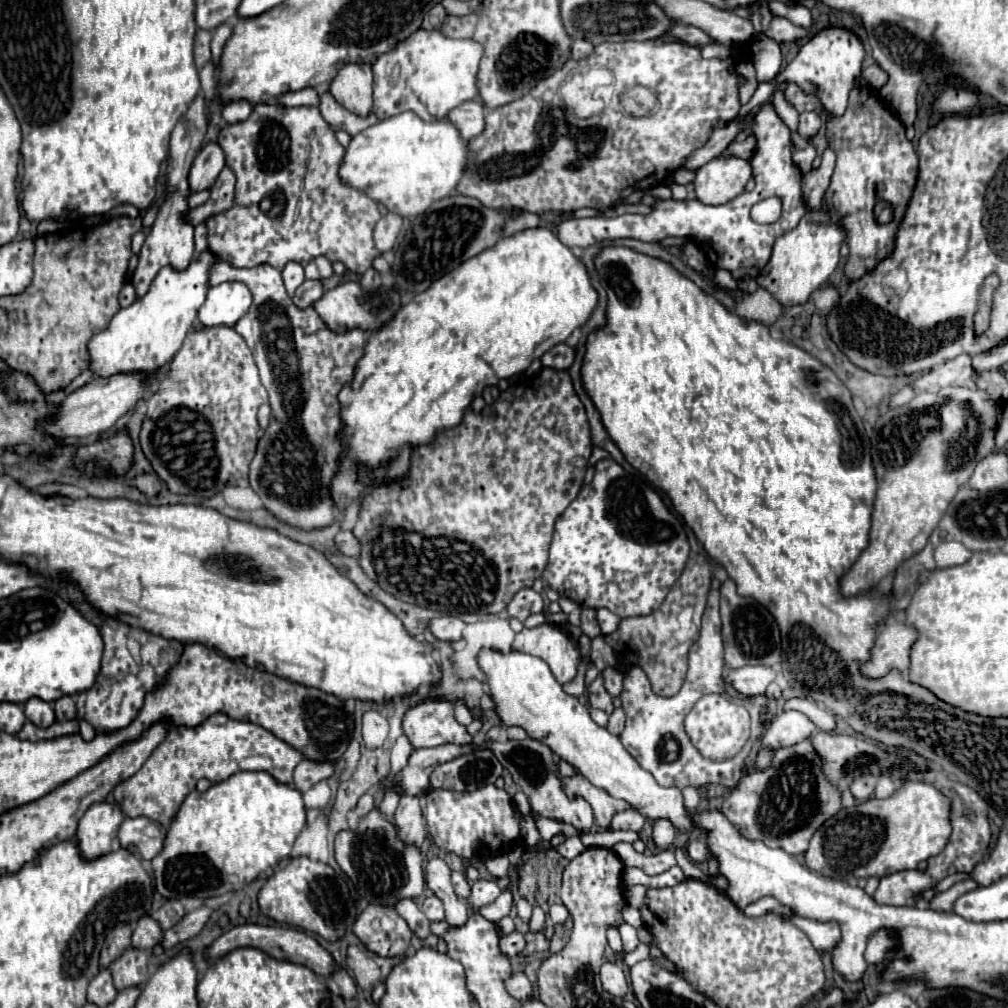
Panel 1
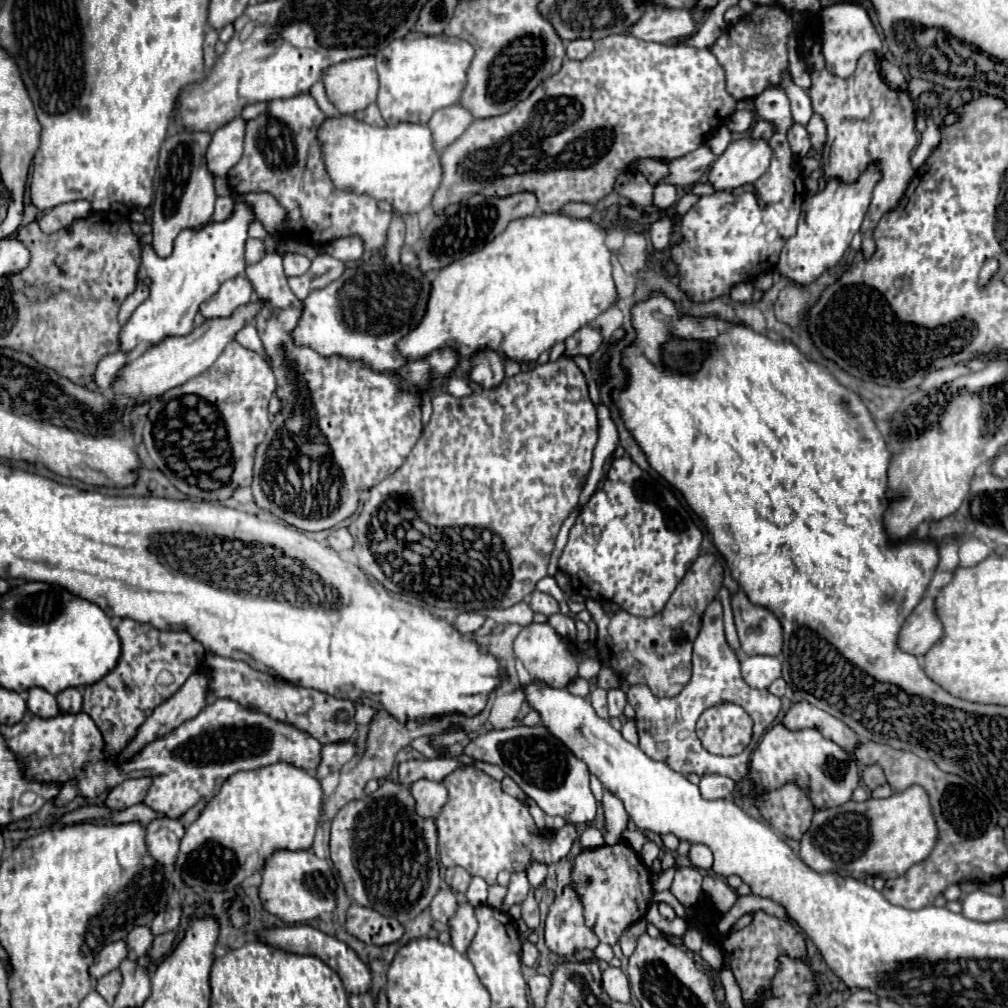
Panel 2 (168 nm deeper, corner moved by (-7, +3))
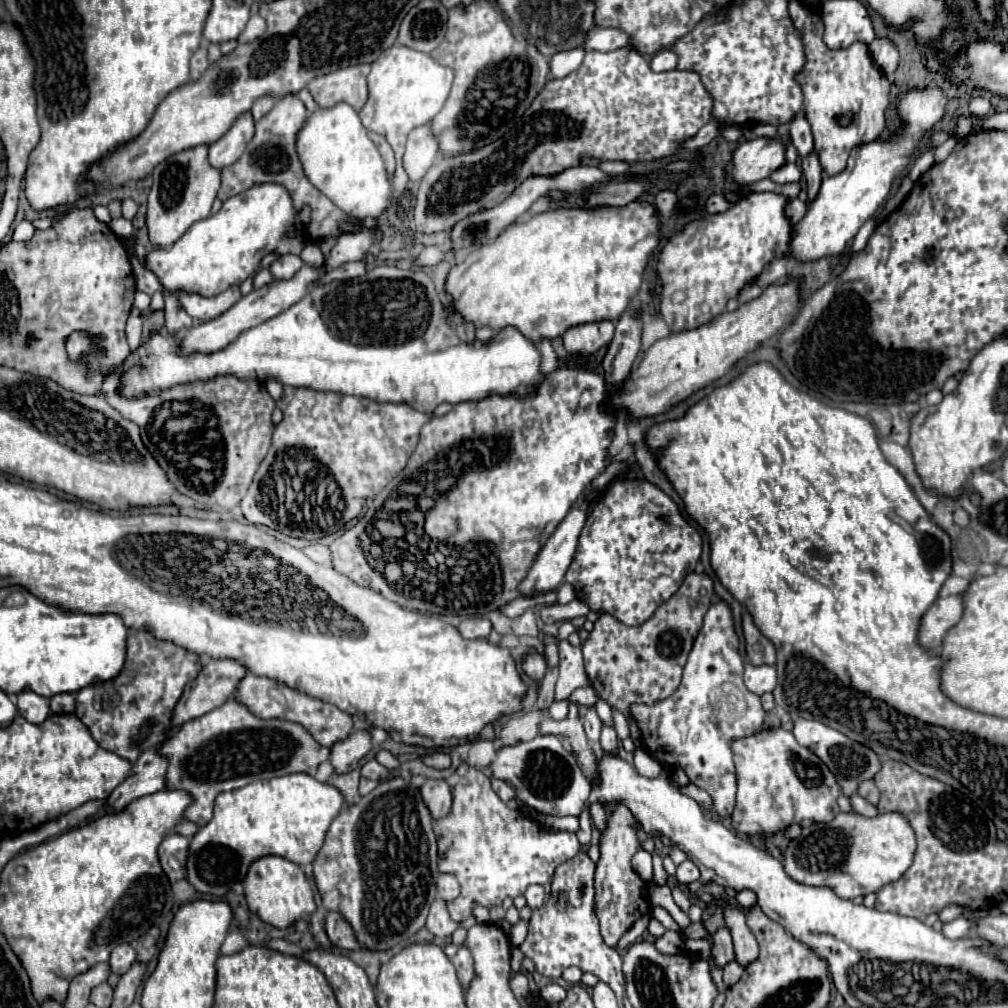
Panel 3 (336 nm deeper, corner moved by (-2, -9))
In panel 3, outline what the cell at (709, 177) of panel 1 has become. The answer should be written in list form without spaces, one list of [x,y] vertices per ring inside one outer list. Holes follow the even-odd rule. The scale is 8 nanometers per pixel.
[[[757,137],[743,141],[733,153],[731,181],[737,185],[753,185],[781,165],[785,165],[785,145],[779,139]]]

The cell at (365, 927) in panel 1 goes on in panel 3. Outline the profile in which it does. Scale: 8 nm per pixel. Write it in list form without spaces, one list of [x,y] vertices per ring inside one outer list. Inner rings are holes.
[[[329,911],[325,915],[325,933],[331,939],[331,943],[339,949],[359,949],[359,943],[355,941],[355,935],[353,935],[353,929],[335,911]]]

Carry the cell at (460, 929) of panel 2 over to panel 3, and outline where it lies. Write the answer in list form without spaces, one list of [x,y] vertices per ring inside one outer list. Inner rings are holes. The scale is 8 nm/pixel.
[[[461,947],[457,951],[457,955],[453,957],[453,965],[457,969],[457,975],[459,975],[459,981],[463,985],[463,989],[467,991],[469,989],[469,983],[473,979],[473,957],[471,957],[471,951],[467,947]]]

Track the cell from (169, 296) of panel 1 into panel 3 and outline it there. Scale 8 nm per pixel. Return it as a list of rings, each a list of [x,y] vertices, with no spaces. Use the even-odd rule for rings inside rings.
[[[261,183],[227,199],[217,215],[211,215],[191,225],[187,233],[179,241],[175,241],[169,251],[161,251],[161,249],[151,251],[147,255],[145,265],[159,277],[159,281],[171,293],[179,289],[187,289],[187,293],[207,293],[207,297],[213,297],[215,293],[221,293],[223,289],[229,289],[231,285],[241,285],[247,277],[251,277],[261,267],[261,259],[269,253],[299,255],[303,245],[295,237],[291,237],[295,219],[297,219],[297,211],[293,207],[289,191],[279,183]]]

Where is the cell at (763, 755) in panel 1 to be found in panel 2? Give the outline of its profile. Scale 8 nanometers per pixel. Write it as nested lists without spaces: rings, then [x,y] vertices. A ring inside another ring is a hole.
[[[780,723],[766,731],[764,739],[750,757],[750,775],[756,785],[776,789],[776,785],[782,785],[784,781],[800,781],[800,785],[808,785],[808,789],[812,789],[816,809],[828,809],[848,801],[860,783],[858,769],[860,763],[854,761],[852,753],[846,753],[832,739],[822,737],[818,729],[794,733],[784,729]]]

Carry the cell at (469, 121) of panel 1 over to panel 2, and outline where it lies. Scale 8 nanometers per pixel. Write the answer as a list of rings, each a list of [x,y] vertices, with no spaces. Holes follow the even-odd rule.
[[[450,105],[432,115],[428,127],[436,137],[436,149],[446,149],[452,145],[474,121],[474,115],[462,105]]]

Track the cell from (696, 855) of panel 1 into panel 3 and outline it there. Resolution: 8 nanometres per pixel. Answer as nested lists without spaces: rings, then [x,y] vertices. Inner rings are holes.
[[[687,859],[685,863],[681,863],[681,865],[677,867],[677,873],[675,873],[675,877],[677,877],[679,885],[681,885],[681,887],[685,887],[685,885],[689,885],[689,883],[697,881],[697,879],[701,877],[701,873],[699,873],[697,865],[695,865],[693,861],[689,861],[689,859]]]

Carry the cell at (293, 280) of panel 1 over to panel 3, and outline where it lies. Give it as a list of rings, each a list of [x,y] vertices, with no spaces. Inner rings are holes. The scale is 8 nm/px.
[[[281,255],[269,265],[269,271],[275,279],[291,279],[301,265],[303,261],[297,255]]]

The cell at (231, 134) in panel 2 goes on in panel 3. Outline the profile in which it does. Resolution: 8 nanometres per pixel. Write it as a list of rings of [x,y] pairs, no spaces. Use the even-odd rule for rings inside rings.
[[[245,111],[243,115],[237,117],[233,127],[215,143],[209,145],[209,163],[215,165],[217,169],[223,169],[227,165],[233,165],[247,143],[253,139],[255,133],[255,121],[251,111]]]

